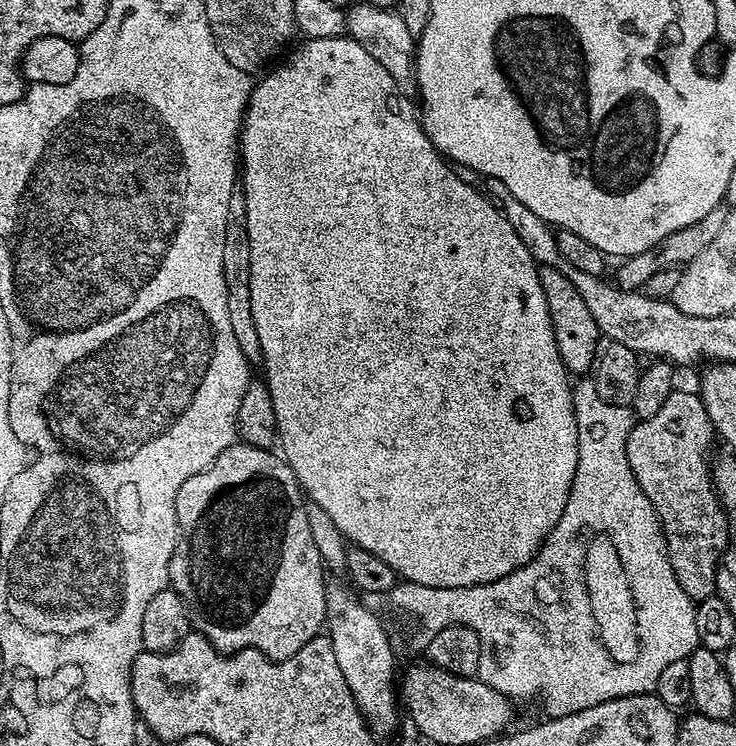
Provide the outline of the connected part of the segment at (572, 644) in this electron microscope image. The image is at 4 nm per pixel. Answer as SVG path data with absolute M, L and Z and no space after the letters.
M591 378L578 383L572 390L574 414L578 422L578 466L574 470L574 482L570 486L570 494L566 498L566 510L562 510L562 518L558 518L558 526L550 530L544 545L536 551L534 558L526 562L518 570L506 574L506 578L498 578L494 582L486 582L476 586L476 633L480 643L480 657L476 676L486 686L498 690L513 702L519 700L537 700L544 707L544 716L565 716L578 710L586 710L590 706L598 706L602 702L610 702L623 696L642 696L657 691L656 683L664 676L664 671L671 664L687 661L688 657L699 645L698 625L694 622L696 604L678 586L678 578L674 578L674 570L670 566L670 558L666 550L664 533L660 531L660 520L656 516L650 498L638 486L634 474L630 470L630 462L626 458L626 438L630 438L630 430L634 423L631 407L623 404L611 404L598 398L596 381Z

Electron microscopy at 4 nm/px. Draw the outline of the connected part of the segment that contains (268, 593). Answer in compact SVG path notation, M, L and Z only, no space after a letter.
M233 442L227 445L227 448L210 461L207 468L201 468L198 474L194 474L194 478L186 478L186 482L182 482L182 490L178 490L176 499L176 526L178 535L174 554L170 558L168 583L172 591L182 598L184 608L188 612L189 625L195 631L201 632L213 644L217 652L231 654L253 648L272 660L285 660L298 654L298 650L302 650L306 642L321 635L327 614L326 594L324 593L326 569L324 563L320 561L318 546L314 546L314 537L310 534L310 522L306 514L306 496L288 463L275 451L255 448L243 442Z

